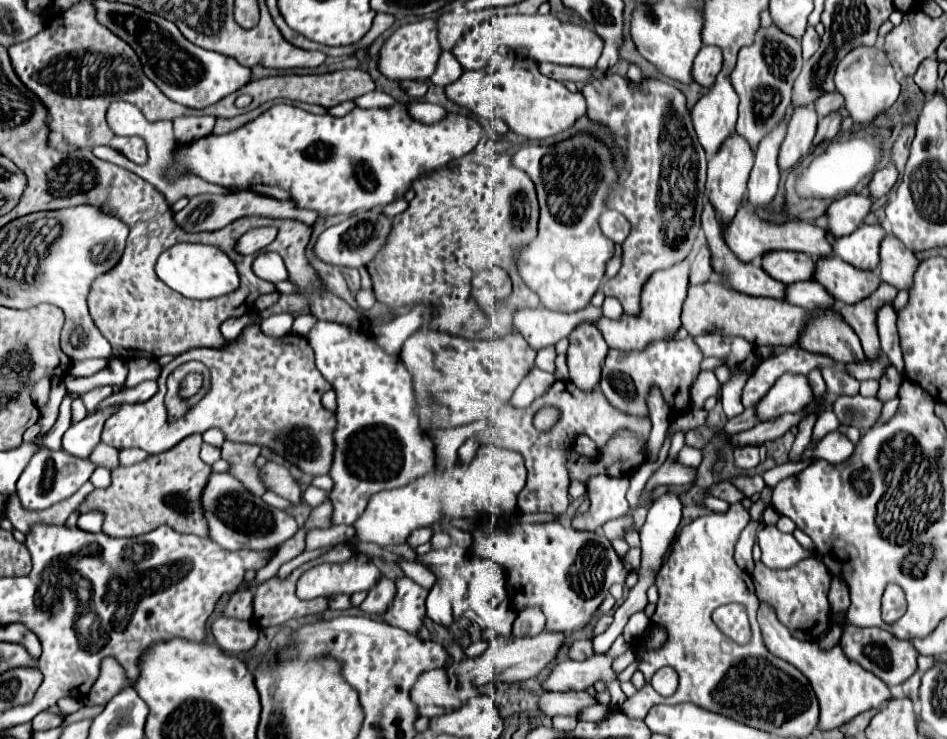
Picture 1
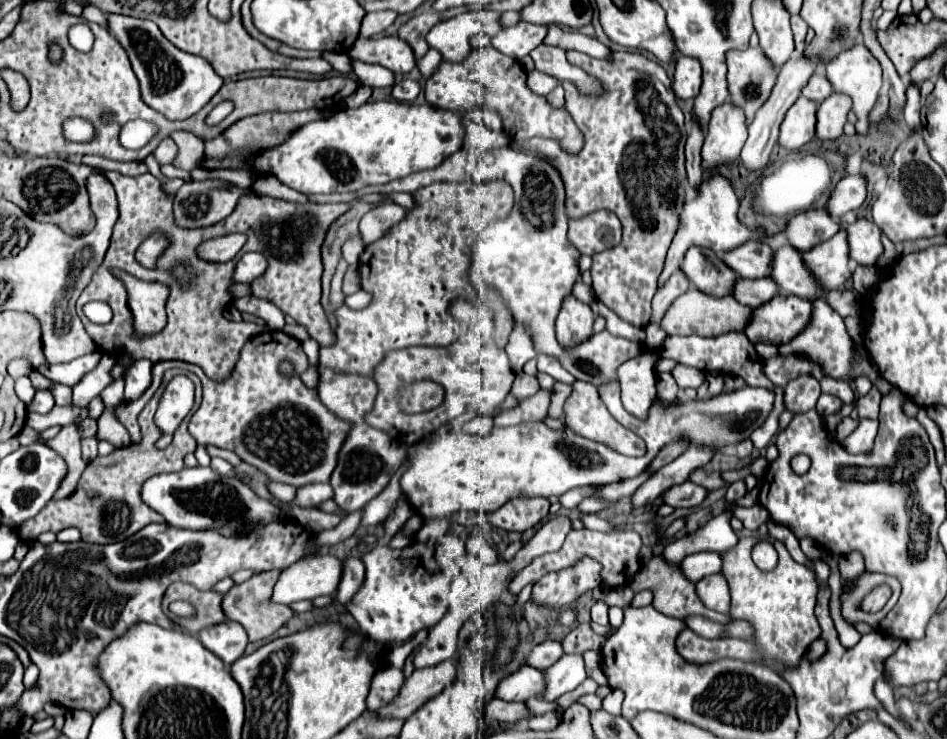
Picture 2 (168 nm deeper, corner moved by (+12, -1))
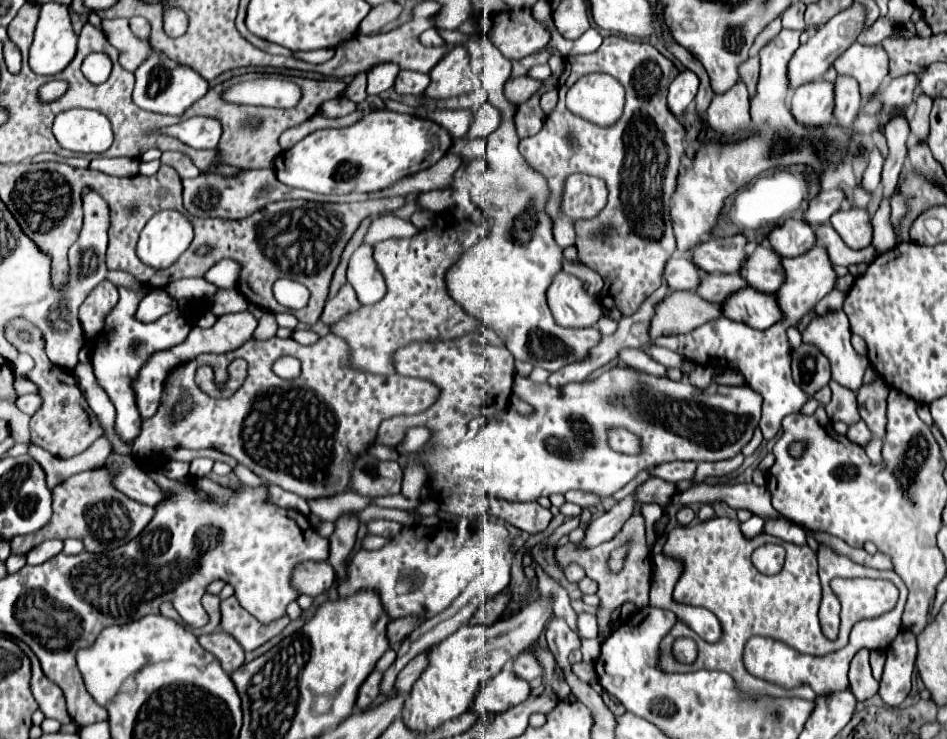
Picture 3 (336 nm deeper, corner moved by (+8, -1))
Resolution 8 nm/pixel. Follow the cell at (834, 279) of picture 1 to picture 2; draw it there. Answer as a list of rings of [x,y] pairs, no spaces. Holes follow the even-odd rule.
[[[782,245],[774,251],[772,273],[768,277],[778,285],[782,295],[796,295],[810,301],[824,295],[814,275],[804,267],[800,251],[792,249],[792,245]]]

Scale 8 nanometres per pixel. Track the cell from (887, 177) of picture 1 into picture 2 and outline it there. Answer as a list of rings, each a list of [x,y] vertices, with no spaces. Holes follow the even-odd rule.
[[[862,175],[842,177],[826,203],[826,211],[832,213],[832,217],[840,219],[846,211],[858,209],[864,203],[864,199],[866,199],[866,179]]]

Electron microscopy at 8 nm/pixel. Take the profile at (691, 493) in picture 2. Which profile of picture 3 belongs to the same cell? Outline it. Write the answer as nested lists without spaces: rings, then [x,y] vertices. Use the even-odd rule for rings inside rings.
[[[658,477],[648,479],[646,483],[642,483],[636,489],[638,503],[658,503],[664,509],[672,505],[672,499],[674,499],[676,493],[680,493],[680,491],[676,489],[674,483],[668,483],[668,481],[658,479]]]

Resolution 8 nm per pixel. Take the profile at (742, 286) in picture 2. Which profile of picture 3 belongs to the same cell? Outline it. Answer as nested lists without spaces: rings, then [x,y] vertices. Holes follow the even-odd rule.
[[[708,273],[702,277],[702,283],[696,289],[696,293],[700,297],[704,297],[706,301],[722,305],[728,301],[728,297],[732,297],[734,293],[738,293],[742,289],[748,289],[748,281],[742,275]]]

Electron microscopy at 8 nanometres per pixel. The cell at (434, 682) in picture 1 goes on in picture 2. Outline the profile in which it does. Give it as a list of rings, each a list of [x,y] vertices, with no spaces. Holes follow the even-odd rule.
[[[396,667],[378,669],[376,675],[372,677],[372,685],[370,685],[368,701],[366,701],[368,711],[376,711],[384,707],[388,701],[392,701],[398,695],[402,683],[404,683],[404,675],[400,669]]]

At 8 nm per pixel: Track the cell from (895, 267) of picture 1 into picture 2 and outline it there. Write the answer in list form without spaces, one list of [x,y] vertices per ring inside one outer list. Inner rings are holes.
[[[856,219],[850,225],[840,223],[840,229],[848,233],[850,259],[854,259],[860,265],[874,265],[882,253],[880,229],[868,219]]]

